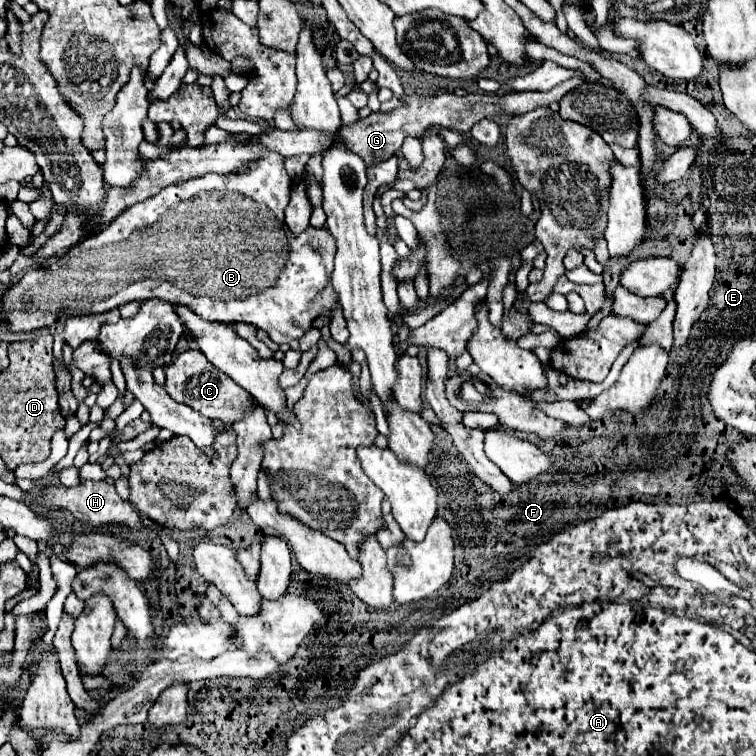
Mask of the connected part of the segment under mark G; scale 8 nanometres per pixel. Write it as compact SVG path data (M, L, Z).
M570 79L564 81L560 85L556 85L550 91L544 93L512 93L506 95L504 99L492 97L492 95L466 95L466 97L458 97L454 93L440 93L440 95L422 95L418 97L416 93L406 95L408 105L400 105L398 109L394 109L392 113L372 113L366 119L360 119L358 123L352 125L342 125L338 131L338 139L348 147L348 151L360 155L364 159L364 163L368 167L378 165L382 161L388 161L390 157L394 157L404 141L406 135L418 137L426 127L430 125L440 125L444 129L450 131L458 131L458 133L468 133L472 129L472 125L476 125L480 119L484 117L492 117L496 113L528 113L536 107L548 107L552 101L560 101L564 97L564 93L572 91L574 87L580 85L580 79Z

